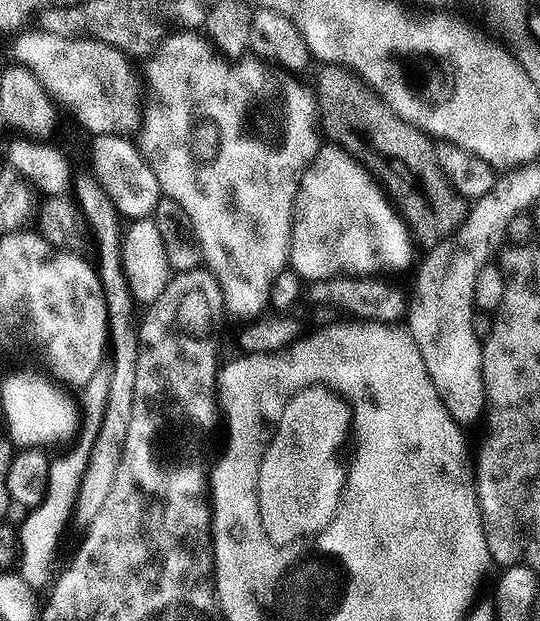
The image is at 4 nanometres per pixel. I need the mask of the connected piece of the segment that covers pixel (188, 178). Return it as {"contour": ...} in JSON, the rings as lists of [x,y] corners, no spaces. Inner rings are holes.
{"contour":[[[192,32],[180,35],[184,36],[176,36],[173,40],[171,37],[159,49],[158,57],[160,56],[160,60],[152,58],[147,61],[147,64],[149,64],[146,80],[147,83],[149,80],[152,86],[152,96],[156,101],[153,102],[149,109],[148,107],[145,109],[144,125],[142,135],[139,137],[141,140],[138,140],[138,147],[140,153],[144,155],[144,161],[150,166],[150,170],[154,170],[154,178],[158,178],[161,193],[167,199],[178,202],[178,206],[182,206],[182,210],[188,215],[188,220],[191,222],[192,229],[196,235],[196,241],[200,244],[203,263],[208,271],[215,274],[217,282],[220,283],[225,309],[229,313],[232,311],[236,316],[256,318],[269,307],[271,288],[274,286],[278,276],[290,264],[288,255],[290,254],[290,242],[292,241],[292,211],[294,210],[296,195],[300,189],[300,179],[304,177],[304,171],[310,167],[312,159],[322,147],[322,132],[318,127],[318,113],[316,110],[318,100],[315,95],[312,97],[310,93],[304,90],[292,92],[288,97],[284,97],[280,93],[279,86],[276,85],[275,78],[268,76],[267,70],[263,68],[265,65],[259,59],[242,58],[233,65],[235,66],[234,68],[228,68],[226,66],[228,64],[213,52],[203,35]]]}

